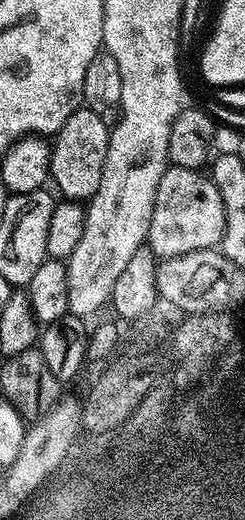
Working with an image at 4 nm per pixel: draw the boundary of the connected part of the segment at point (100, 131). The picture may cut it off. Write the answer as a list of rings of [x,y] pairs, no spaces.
[[[82,106],[75,110],[75,114],[71,114],[71,118],[67,118],[67,122],[63,122],[63,126],[55,133],[55,139],[52,141],[51,151],[49,153],[49,174],[52,183],[57,183],[56,191],[60,193],[64,199],[74,202],[87,202],[95,194],[95,190],[99,190],[99,178],[103,178],[103,162],[107,158],[107,146],[109,145],[110,125],[105,125],[106,117],[100,112],[91,110],[86,106]]]

